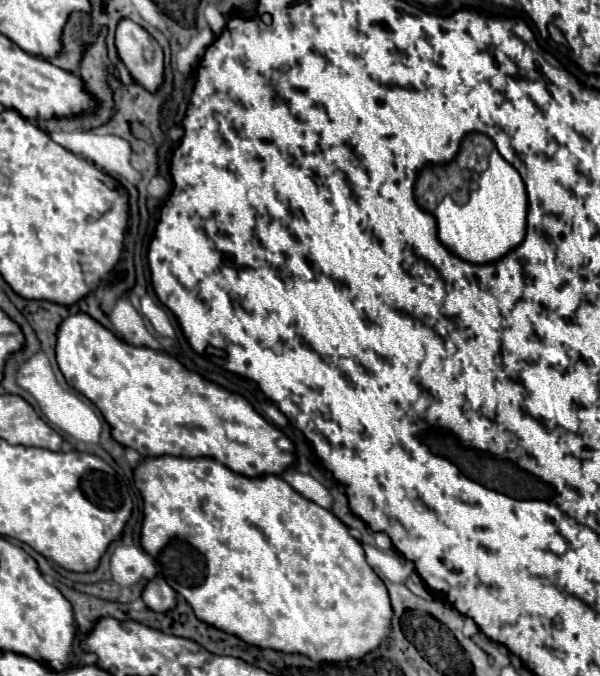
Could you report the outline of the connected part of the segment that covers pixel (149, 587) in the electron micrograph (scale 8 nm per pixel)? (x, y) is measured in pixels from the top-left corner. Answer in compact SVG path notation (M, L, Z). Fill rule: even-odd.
M152 578L142 590L142 600L154 612L168 612L176 606L176 592L164 578Z

